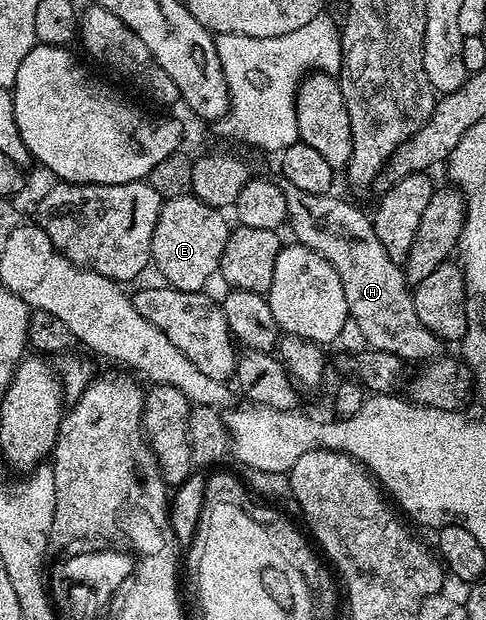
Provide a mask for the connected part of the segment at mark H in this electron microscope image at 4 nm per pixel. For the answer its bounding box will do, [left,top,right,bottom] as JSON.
[281,182,443,362]

